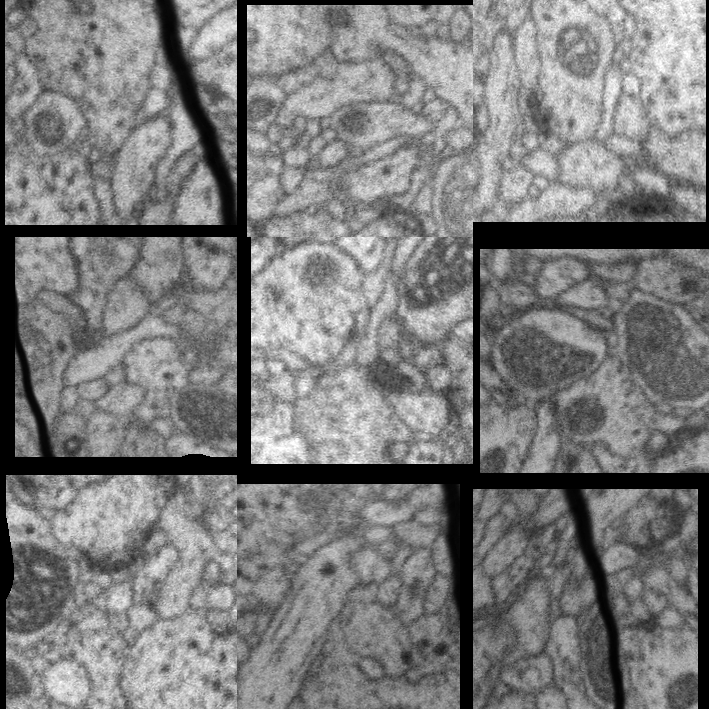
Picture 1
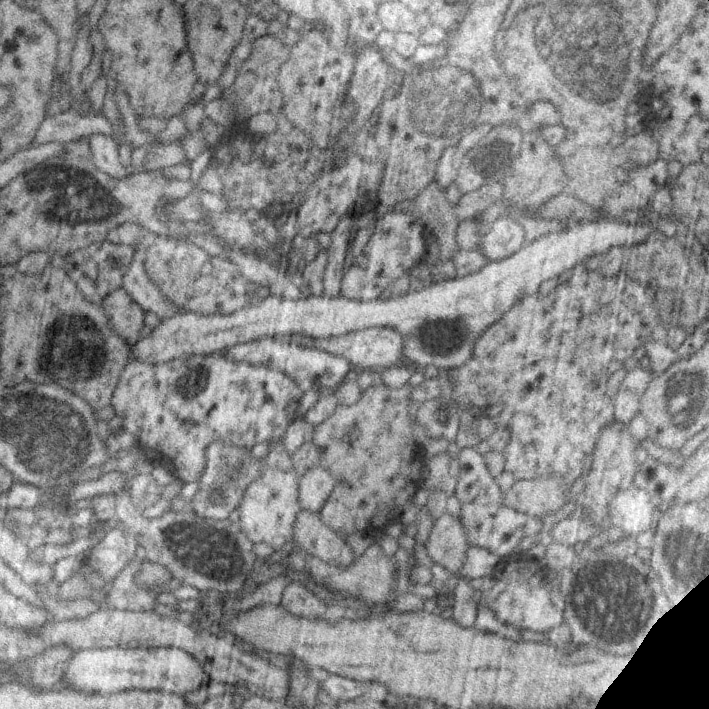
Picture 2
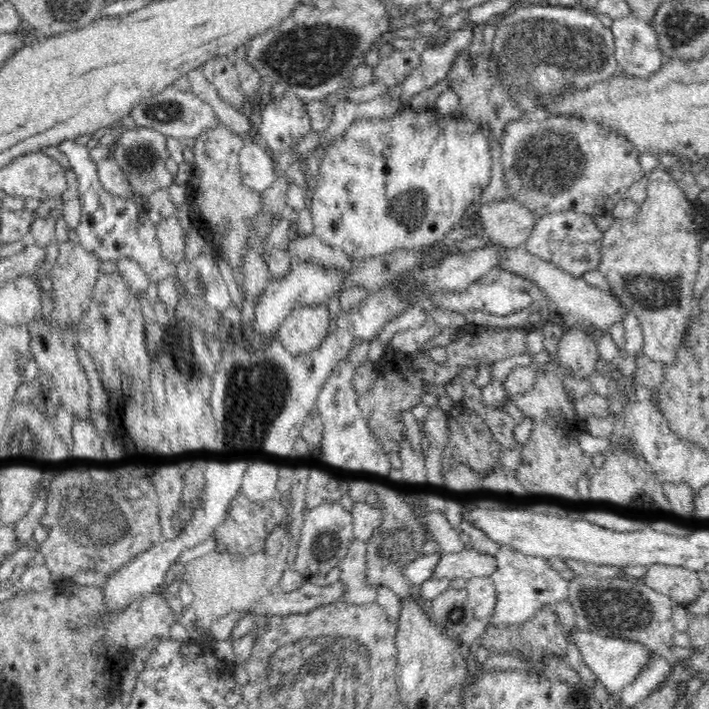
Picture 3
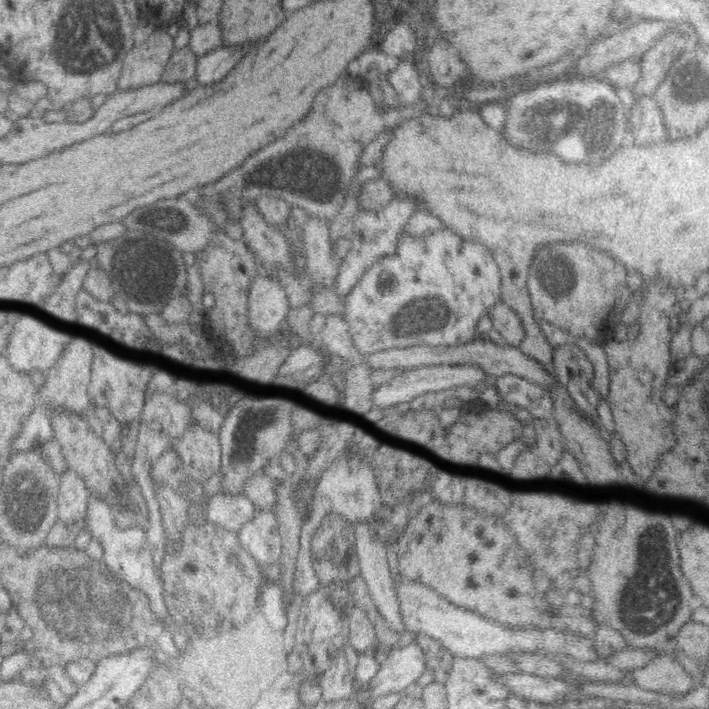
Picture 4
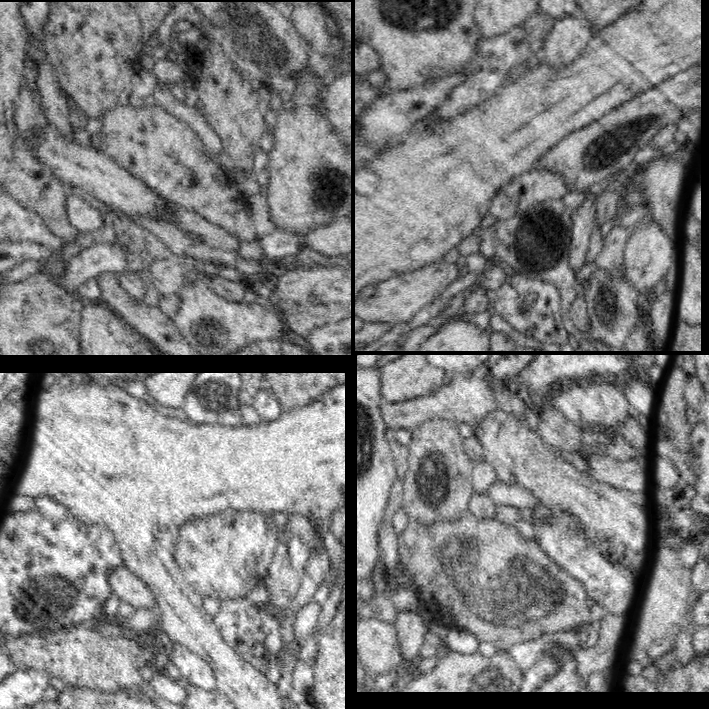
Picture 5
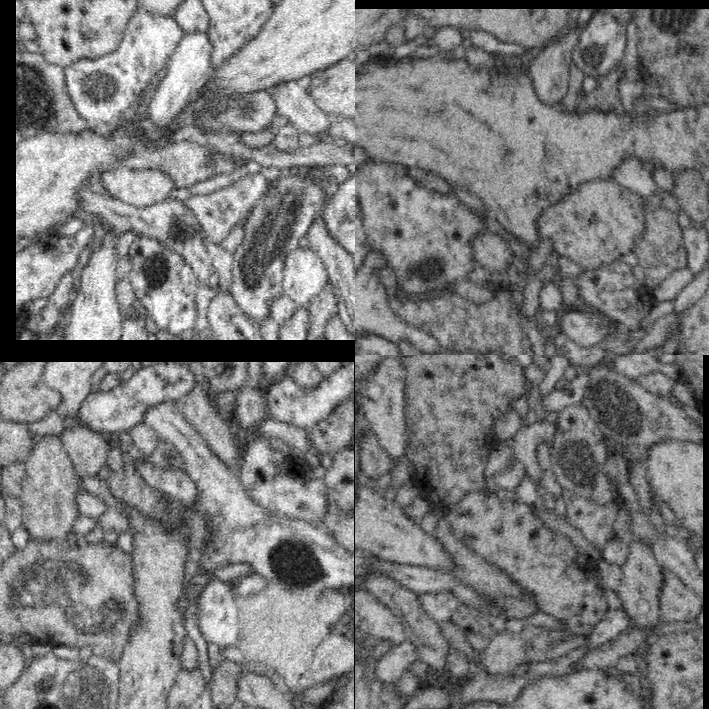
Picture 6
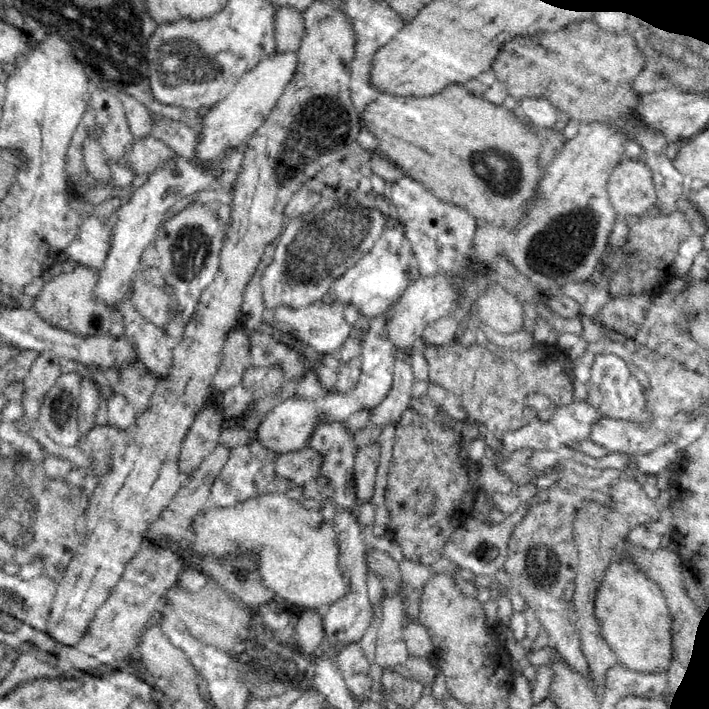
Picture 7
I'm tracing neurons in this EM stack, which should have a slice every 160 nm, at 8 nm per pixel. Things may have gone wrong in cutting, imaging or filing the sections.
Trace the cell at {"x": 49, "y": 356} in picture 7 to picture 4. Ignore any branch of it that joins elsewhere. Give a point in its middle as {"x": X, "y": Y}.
{"x": 26, "y": 509}

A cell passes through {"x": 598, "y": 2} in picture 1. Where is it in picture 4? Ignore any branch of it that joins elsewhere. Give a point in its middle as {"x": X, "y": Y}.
{"x": 128, "y": 556}

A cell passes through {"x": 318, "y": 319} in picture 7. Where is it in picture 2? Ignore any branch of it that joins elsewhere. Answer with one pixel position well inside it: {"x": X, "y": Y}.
{"x": 315, "y": 486}

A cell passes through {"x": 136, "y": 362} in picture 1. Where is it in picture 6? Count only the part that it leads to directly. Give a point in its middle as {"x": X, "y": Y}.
{"x": 564, "y": 708}

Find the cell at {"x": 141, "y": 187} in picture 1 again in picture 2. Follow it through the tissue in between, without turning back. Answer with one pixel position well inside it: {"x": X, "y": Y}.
{"x": 378, "y": 347}

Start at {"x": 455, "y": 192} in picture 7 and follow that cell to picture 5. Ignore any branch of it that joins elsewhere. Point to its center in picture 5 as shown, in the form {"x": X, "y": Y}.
{"x": 108, "y": 456}

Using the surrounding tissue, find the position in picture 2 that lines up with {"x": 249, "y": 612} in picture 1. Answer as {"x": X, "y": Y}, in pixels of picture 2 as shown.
{"x": 612, "y": 246}

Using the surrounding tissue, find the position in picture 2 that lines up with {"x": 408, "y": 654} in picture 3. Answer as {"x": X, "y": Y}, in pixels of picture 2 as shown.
{"x": 507, "y": 0}

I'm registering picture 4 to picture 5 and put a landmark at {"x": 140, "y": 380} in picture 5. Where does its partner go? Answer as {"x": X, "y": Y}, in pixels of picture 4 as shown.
{"x": 513, "y": 96}

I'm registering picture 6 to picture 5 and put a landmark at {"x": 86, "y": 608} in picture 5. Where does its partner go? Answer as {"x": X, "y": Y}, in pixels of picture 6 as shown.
{"x": 465, "y": 276}

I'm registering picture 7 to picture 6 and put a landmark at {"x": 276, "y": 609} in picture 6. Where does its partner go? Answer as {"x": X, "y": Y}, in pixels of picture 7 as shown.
{"x": 216, "y": 611}

